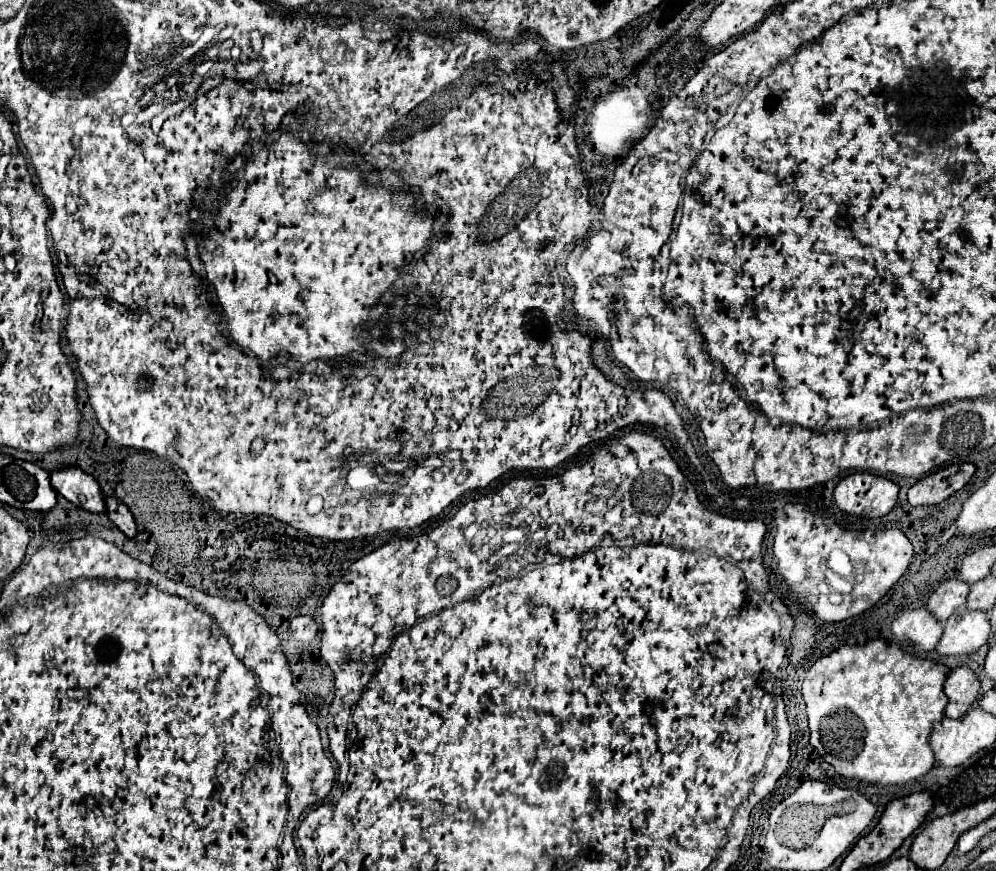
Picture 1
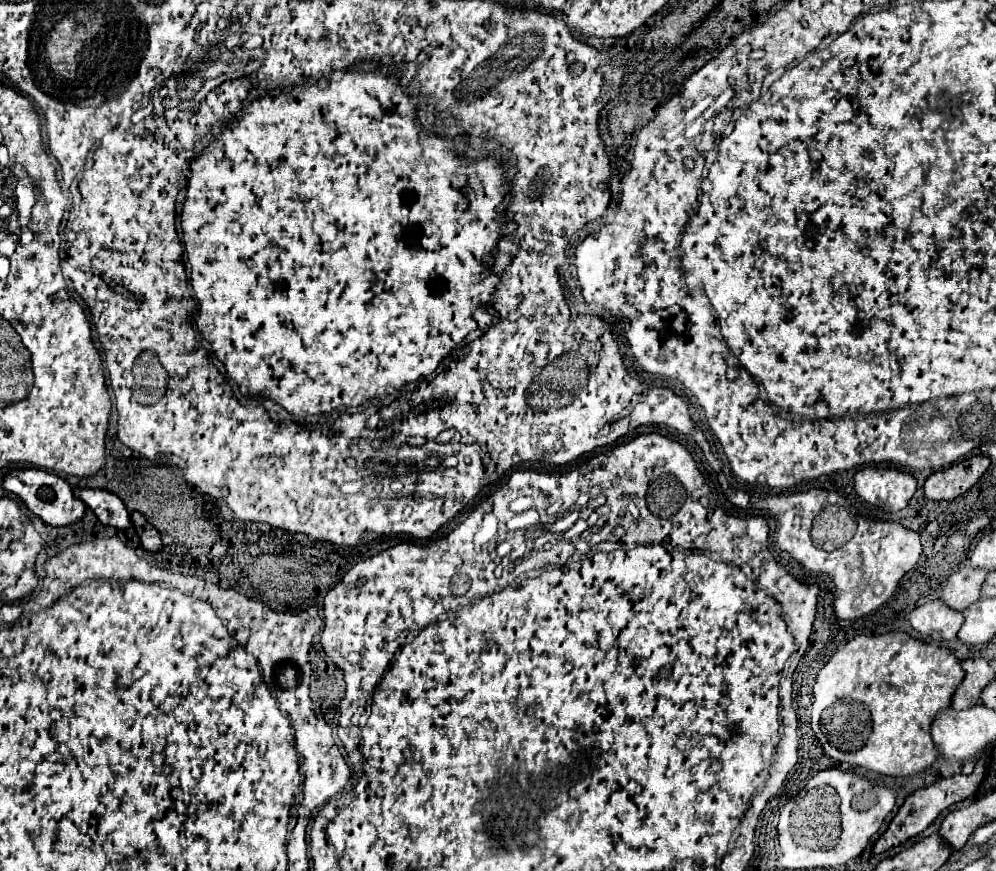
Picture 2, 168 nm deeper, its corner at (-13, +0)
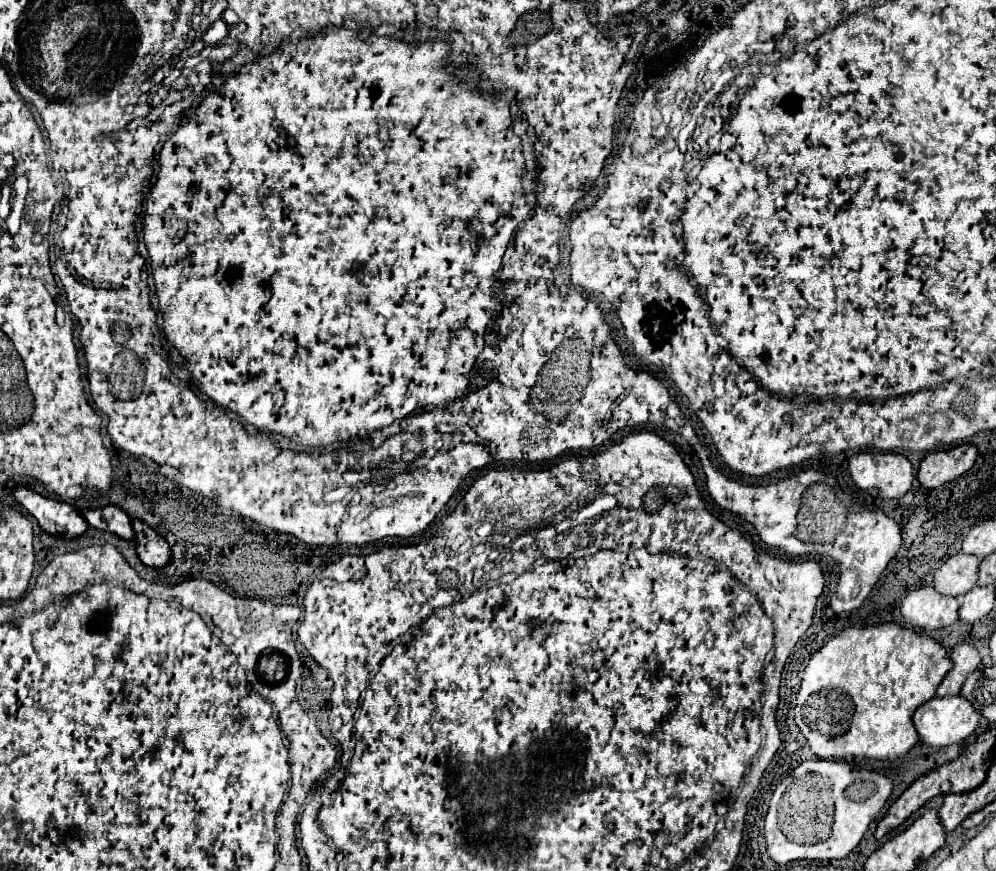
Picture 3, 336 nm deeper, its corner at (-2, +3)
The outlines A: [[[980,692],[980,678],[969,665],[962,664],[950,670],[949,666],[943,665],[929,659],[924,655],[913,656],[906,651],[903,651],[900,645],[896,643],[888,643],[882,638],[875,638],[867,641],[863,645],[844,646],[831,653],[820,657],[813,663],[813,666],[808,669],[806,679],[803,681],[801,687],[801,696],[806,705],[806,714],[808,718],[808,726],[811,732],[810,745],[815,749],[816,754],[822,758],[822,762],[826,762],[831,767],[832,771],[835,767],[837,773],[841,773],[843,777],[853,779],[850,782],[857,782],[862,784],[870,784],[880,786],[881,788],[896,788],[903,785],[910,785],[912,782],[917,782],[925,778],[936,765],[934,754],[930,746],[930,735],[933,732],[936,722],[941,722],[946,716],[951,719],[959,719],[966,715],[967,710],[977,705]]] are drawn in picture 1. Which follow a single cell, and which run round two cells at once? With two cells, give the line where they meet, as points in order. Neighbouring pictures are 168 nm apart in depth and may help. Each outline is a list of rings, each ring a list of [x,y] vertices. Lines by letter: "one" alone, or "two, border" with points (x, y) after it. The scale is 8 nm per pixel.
A: two, border (950, 670), (943, 684), (944, 695), (947, 699), (944, 711), (946, 715)

